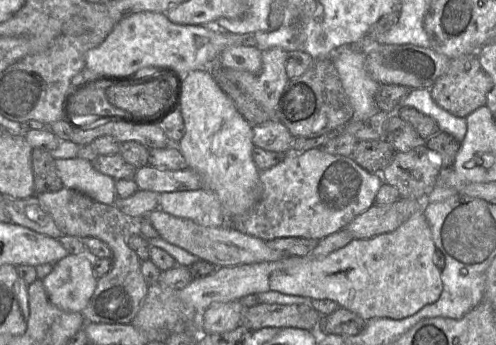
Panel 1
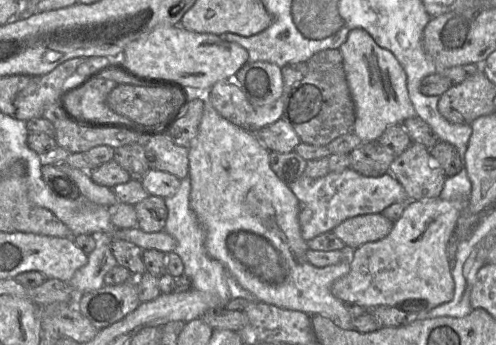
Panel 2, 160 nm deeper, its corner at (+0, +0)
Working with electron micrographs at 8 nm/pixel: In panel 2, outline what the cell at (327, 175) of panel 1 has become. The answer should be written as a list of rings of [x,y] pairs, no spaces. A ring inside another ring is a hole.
[[[352,168],[341,172],[329,172],[317,179],[302,175],[288,186],[299,200],[299,223],[302,237],[306,241],[332,232],[335,227],[349,218],[380,214],[394,203],[409,201],[403,187],[390,173],[379,177],[366,177]]]

